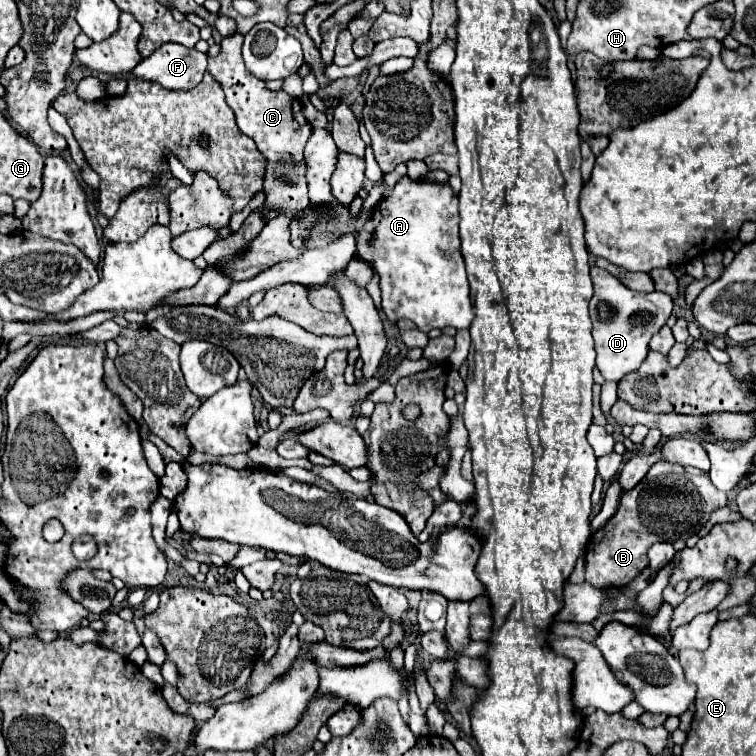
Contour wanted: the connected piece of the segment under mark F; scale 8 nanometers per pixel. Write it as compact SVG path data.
M163 43L153 55L141 59L129 75L135 79L145 79L161 83L167 89L191 89L195 87L207 69L207 55L181 47L179 43Z

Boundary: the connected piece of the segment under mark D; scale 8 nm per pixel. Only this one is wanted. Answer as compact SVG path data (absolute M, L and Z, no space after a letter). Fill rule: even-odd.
M591 267L593 297L589 303L589 315L593 321L593 339L597 351L597 369L609 381L619 381L627 373L637 371L649 353L649 339L667 323L673 313L673 299L661 291L637 293L627 289L619 279L605 269Z

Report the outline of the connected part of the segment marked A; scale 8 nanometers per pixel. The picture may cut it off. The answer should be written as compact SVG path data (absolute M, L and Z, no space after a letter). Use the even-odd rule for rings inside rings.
M403 175L391 193L383 197L377 205L371 207L369 213L365 213L363 229L357 229L357 221L361 219L361 211L351 217L349 207L341 207L341 203L333 203L333 223L319 221L317 225L311 225L311 207L307 207L305 215L295 215L295 221L291 221L291 239L293 245L301 245L303 251L309 247L327 247L333 239L351 233L357 241L355 257L365 261L373 273L379 277L379 289L383 297L383 311L389 321L409 319L417 325L419 331L427 333L431 327L443 329L443 327L455 327L455 329L469 329L473 321L473 309L471 309L471 297L469 297L469 283L465 273L465 263L461 257L461 241L459 241L459 197L451 189L449 183L429 183L429 181L413 181L407 175ZM337 227L331 235L327 235L329 229Z

